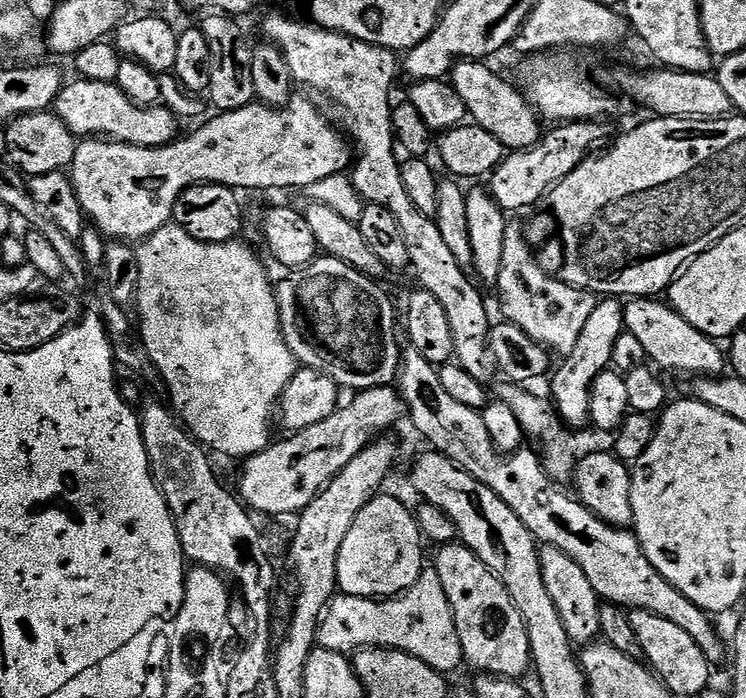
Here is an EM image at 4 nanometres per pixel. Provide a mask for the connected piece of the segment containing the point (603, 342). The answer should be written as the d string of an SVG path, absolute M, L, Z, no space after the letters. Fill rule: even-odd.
M616 298L601 299L596 305L594 314L590 314L582 334L578 334L578 343L574 345L574 350L569 356L565 356L559 361L559 364L561 363L560 369L558 369L558 364L555 371L551 373L553 376L550 396L561 420L569 429L575 430L575 428L582 427L584 423L587 425L591 421L592 383L598 378L598 374L609 371L614 346L625 330L624 304Z

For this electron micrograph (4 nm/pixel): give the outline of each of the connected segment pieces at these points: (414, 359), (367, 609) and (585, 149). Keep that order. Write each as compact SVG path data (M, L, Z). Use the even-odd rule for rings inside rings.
M415 350L403 353L402 367L398 373L398 391L404 397L407 415L409 417L412 415L413 426L432 443L429 445L441 456L448 457L459 468L464 469L474 478L478 478L478 482L490 486L490 490L494 490L494 494L498 494L498 498L502 498L502 502L506 502L506 506L510 506L510 510L518 514L522 526L526 526L526 530L530 530L530 534L535 536L541 545L558 547L572 558L582 568L582 573L586 574L586 578L590 580L590 585L593 586L601 601L618 604L625 610L658 614L674 622L674 626L682 626L682 630L686 630L686 634L690 634L690 638L698 642L702 654L706 654L709 662L716 662L723 658L724 644L720 641L715 626L712 625L713 617L698 606L694 606L690 598L683 596L673 584L666 582L666 578L662 578L662 574L658 574L658 570L654 570L650 558L646 558L642 550L635 531L628 528L617 528L607 524L605 520L599 520L586 505L580 503L575 495L567 496L564 493L565 489L544 473L543 463L535 451L517 450L505 455L496 449L486 430L483 415L452 398L442 386L437 369Z
M432 566L425 567L417 581L398 596L380 599L333 596L320 620L316 643L326 650L345 654L365 648L397 648L418 657L441 674L449 674L465 663L446 590L442 590L442 582Z
M573 120L571 122L561 123L552 133L545 135L540 143L532 148L513 151L511 154L505 155L504 159L497 165L494 172L491 173L490 191L496 204L506 214L520 214L523 208L532 208L536 203L543 201L548 193L555 188L558 182L562 182L562 178L566 178L570 174L574 174L574 170L586 159L593 155L592 148L596 148L608 136L607 123L600 120Z

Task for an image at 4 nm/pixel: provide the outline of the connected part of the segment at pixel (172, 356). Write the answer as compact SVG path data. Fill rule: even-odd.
M177 224L160 227L155 234L149 236L137 247L139 284L134 312L136 316L140 315L138 336L143 341L149 358L162 380L164 376L164 384L168 387L169 394L172 395L171 407L184 427L196 437L201 445L207 446L213 453L216 451L224 456L240 456L239 458L253 456L269 446L268 423L274 420L274 409L279 405L280 395L284 393L284 387L290 382L290 378L294 378L298 367L297 353L290 350L290 346L284 341L284 332L280 328L280 307L276 301L274 284L271 284L261 260L254 251L256 250L251 245L237 239L222 243L200 241Z

